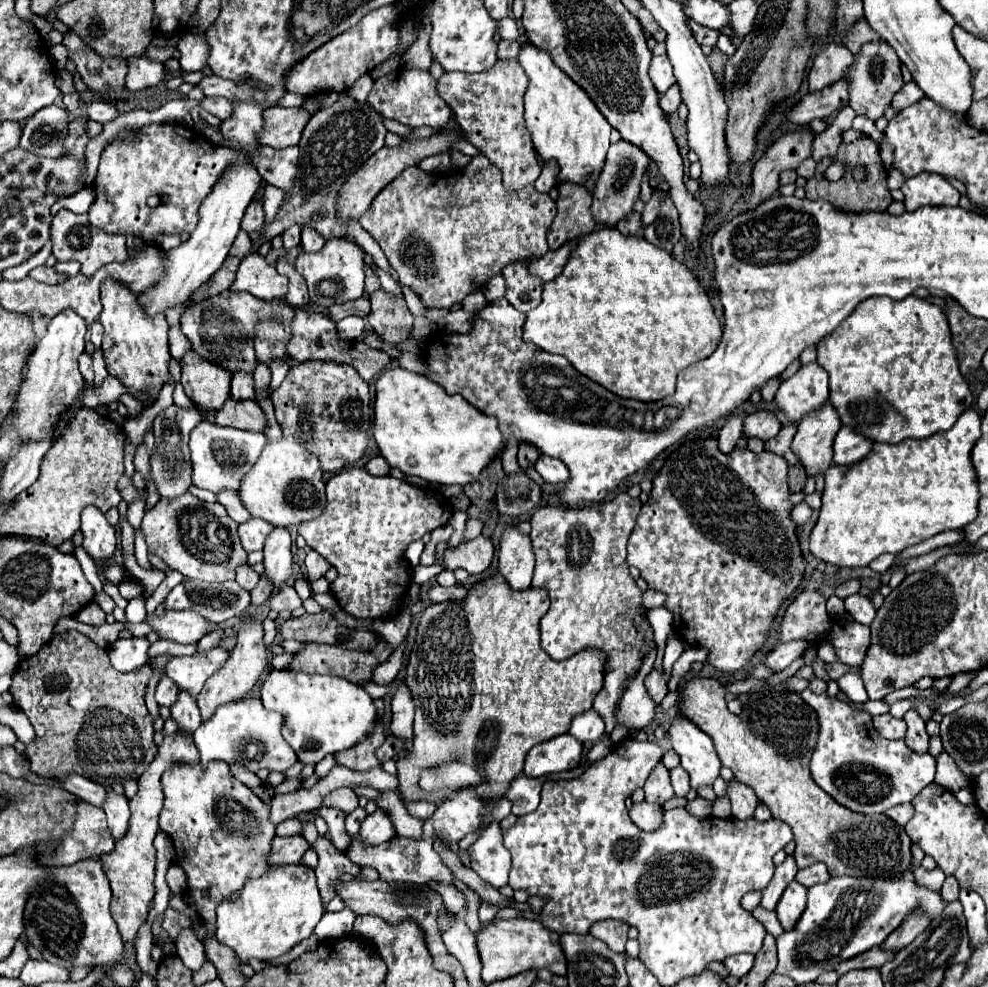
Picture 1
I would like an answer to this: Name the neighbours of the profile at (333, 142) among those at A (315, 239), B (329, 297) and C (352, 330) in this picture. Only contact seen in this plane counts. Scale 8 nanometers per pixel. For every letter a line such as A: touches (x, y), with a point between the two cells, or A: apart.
A: touches (315, 229)
B: touches (360, 246)
C: apart

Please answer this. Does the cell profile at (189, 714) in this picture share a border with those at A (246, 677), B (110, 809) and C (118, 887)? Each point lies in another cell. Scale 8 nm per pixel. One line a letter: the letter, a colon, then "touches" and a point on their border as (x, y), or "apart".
A: touches (198, 709)
B: apart
C: touches (184, 733)

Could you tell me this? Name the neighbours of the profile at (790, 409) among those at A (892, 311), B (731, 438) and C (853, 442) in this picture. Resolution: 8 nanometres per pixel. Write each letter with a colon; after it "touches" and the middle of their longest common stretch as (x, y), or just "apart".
A: touches (827, 379)
B: apart
C: apart

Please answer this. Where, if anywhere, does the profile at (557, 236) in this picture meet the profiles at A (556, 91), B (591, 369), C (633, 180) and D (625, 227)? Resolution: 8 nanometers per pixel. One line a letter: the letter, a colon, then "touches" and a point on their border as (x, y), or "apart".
A: touches (571, 181)
B: touches (582, 235)
C: touches (590, 208)
D: apart

